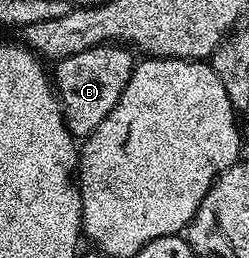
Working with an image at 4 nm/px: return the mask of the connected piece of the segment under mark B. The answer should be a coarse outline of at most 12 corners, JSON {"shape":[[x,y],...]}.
{"shape":[[98,44],[54,65],[72,136],[91,136],[117,106],[136,53]]}

